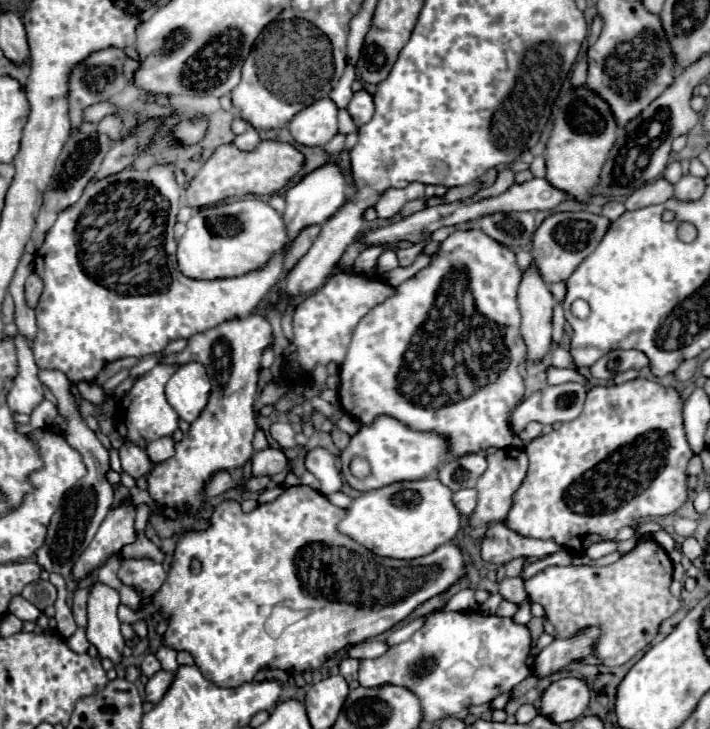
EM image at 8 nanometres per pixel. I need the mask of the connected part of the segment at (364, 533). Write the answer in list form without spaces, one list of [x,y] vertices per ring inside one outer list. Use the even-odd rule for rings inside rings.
[[[438,478],[394,482],[356,496],[338,524],[338,532],[350,536],[370,552],[388,558],[420,558],[450,542],[460,530],[460,514],[452,504],[452,490]]]

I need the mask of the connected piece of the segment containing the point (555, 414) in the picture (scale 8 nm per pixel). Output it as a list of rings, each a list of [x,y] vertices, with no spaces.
[[[560,384],[544,386],[524,398],[512,412],[510,426],[518,434],[528,422],[554,424],[574,420],[584,406],[586,390],[580,390],[580,384]]]

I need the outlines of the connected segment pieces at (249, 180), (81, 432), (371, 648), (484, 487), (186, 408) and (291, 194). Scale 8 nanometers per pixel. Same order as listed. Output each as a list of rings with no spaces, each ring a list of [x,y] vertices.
[[[262,140],[258,148],[252,152],[244,152],[234,144],[224,144],[214,150],[214,154],[190,180],[188,190],[184,190],[184,200],[192,208],[204,208],[204,206],[216,206],[218,202],[228,200],[232,196],[238,198],[246,194],[272,196],[278,190],[282,190],[292,180],[292,176],[296,176],[302,170],[304,162],[306,162],[304,154],[288,142]]]
[[[40,370],[38,378],[42,384],[46,384],[52,390],[52,394],[56,397],[58,414],[68,424],[66,440],[70,440],[70,446],[74,446],[82,454],[84,464],[88,468],[88,474],[64,496],[64,502],[60,504],[58,512],[54,512],[50,528],[48,528],[46,544],[42,544],[42,548],[38,548],[38,552],[36,552],[36,560],[46,572],[50,572],[50,574],[56,572],[64,578],[70,578],[70,570],[72,570],[74,562],[86,550],[86,546],[94,538],[96,530],[100,528],[102,520],[106,518],[106,514],[112,506],[112,486],[106,480],[106,474],[110,470],[110,458],[108,458],[108,450],[100,444],[96,434],[88,428],[86,420],[80,416],[80,408],[72,394],[72,382],[62,372],[54,372],[54,370]]]
[[[366,640],[362,644],[356,644],[348,650],[348,656],[350,658],[356,658],[356,660],[362,660],[362,658],[378,658],[382,656],[390,646],[386,642],[380,642],[380,640]]]
[[[512,446],[502,448],[502,450],[496,450],[494,454],[486,456],[486,460],[488,460],[488,468],[476,484],[478,502],[468,518],[468,530],[470,530],[470,538],[474,540],[474,544],[482,544],[490,524],[494,524],[494,522],[504,524],[506,522],[508,512],[512,508],[514,492],[522,486],[522,480],[526,478],[526,470],[528,470],[528,456],[522,448],[512,448]]]
[[[188,362],[166,384],[166,398],[178,416],[186,422],[194,422],[208,404],[210,380],[202,364]]]
[[[330,162],[330,164],[310,172],[302,182],[292,186],[284,198],[286,198],[286,210],[284,210],[282,218],[284,218],[286,232],[288,232],[288,242],[292,242],[304,228],[322,224],[334,212],[338,212],[338,208],[346,202],[346,180],[340,172],[340,168],[334,162]]]

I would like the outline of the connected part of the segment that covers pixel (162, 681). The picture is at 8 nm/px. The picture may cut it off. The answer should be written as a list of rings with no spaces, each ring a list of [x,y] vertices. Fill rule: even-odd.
[[[164,670],[156,672],[146,684],[146,700],[152,702],[152,704],[158,704],[172,682],[174,682],[174,674],[172,672],[164,672]]]

